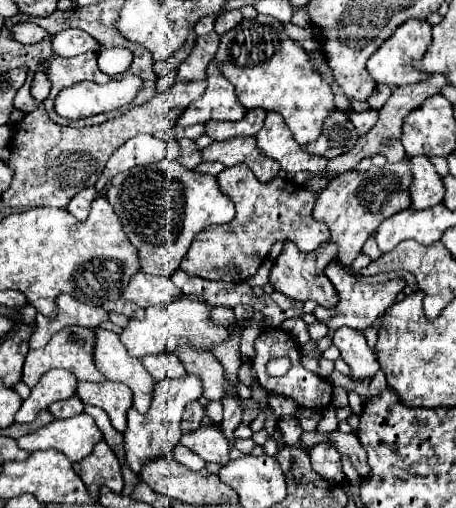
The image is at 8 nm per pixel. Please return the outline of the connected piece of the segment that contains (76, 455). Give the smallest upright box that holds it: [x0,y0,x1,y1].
[17,413,103,461]

